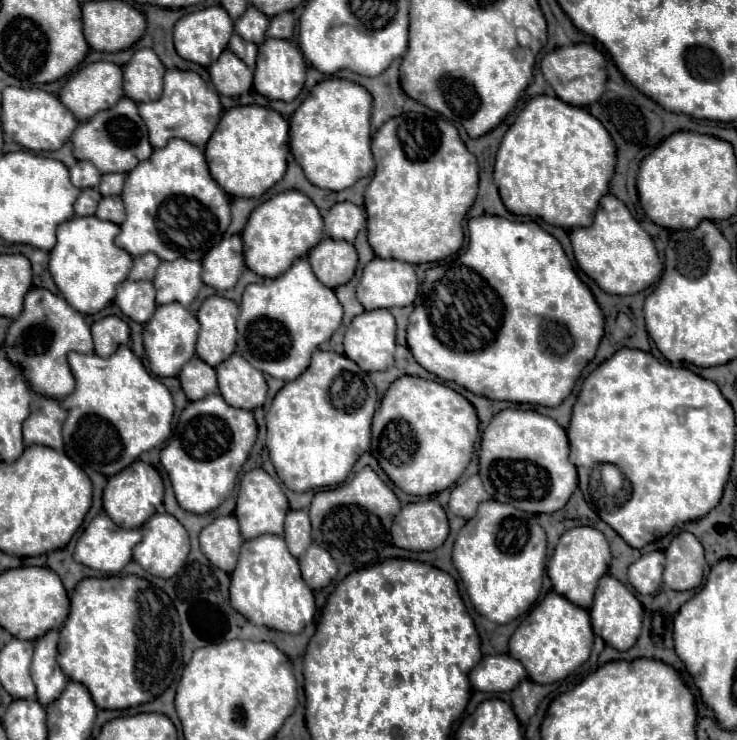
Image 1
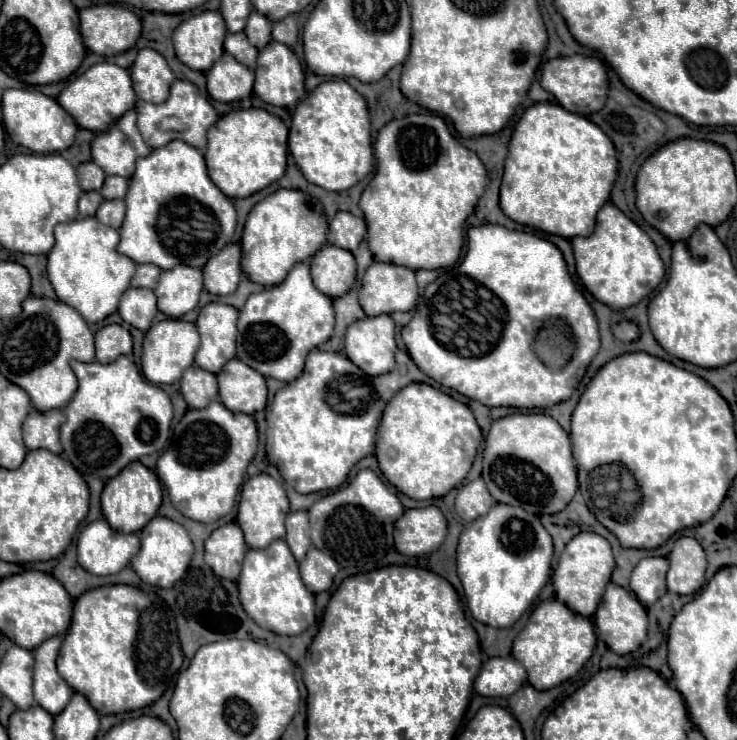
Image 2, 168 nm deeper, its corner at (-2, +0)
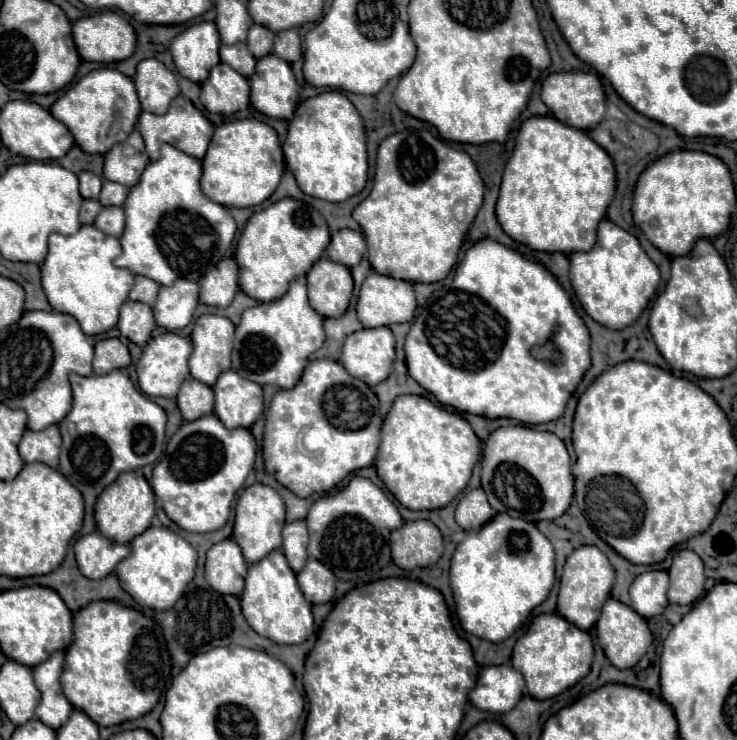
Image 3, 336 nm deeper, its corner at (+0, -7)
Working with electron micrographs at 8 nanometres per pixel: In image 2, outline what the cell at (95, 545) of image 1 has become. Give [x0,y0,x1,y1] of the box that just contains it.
[77,518,139,574]

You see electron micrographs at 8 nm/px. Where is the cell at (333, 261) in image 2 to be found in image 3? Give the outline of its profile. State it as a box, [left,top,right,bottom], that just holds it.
[307,259,353,317]

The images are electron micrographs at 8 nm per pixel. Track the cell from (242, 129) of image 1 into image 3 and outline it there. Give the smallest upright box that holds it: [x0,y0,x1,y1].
[203,119,283,207]

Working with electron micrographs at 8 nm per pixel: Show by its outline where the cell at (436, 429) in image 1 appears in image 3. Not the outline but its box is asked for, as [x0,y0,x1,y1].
[375,395,481,511]

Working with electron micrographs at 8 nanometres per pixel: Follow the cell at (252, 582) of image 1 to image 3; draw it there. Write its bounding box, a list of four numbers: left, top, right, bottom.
[241,551,314,645]

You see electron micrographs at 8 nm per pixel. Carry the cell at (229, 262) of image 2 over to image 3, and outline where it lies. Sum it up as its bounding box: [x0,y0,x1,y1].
[199,259,239,307]

